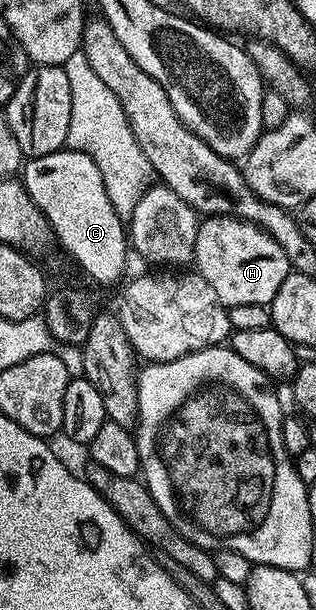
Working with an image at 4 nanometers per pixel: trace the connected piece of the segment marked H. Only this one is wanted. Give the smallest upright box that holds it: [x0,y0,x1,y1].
[193,215,291,308]

